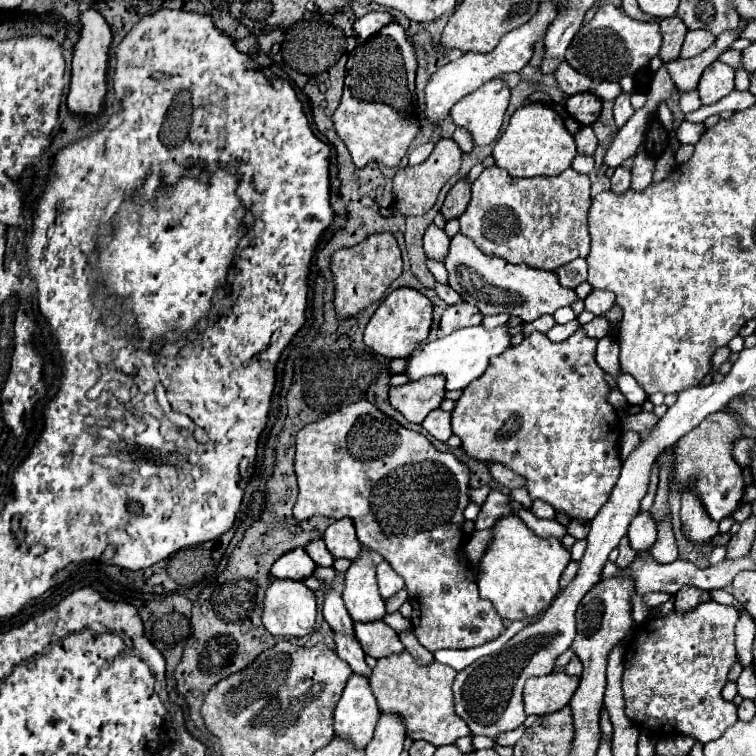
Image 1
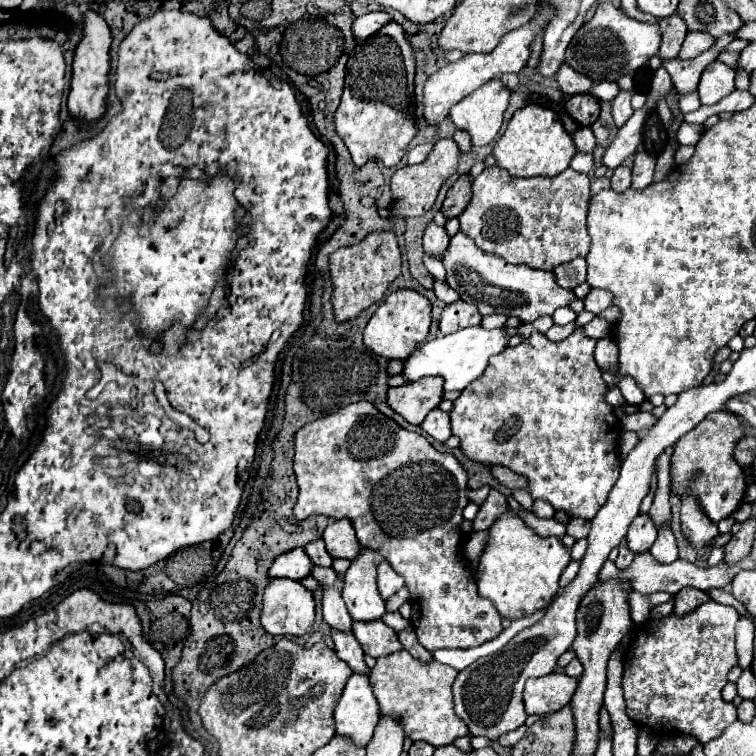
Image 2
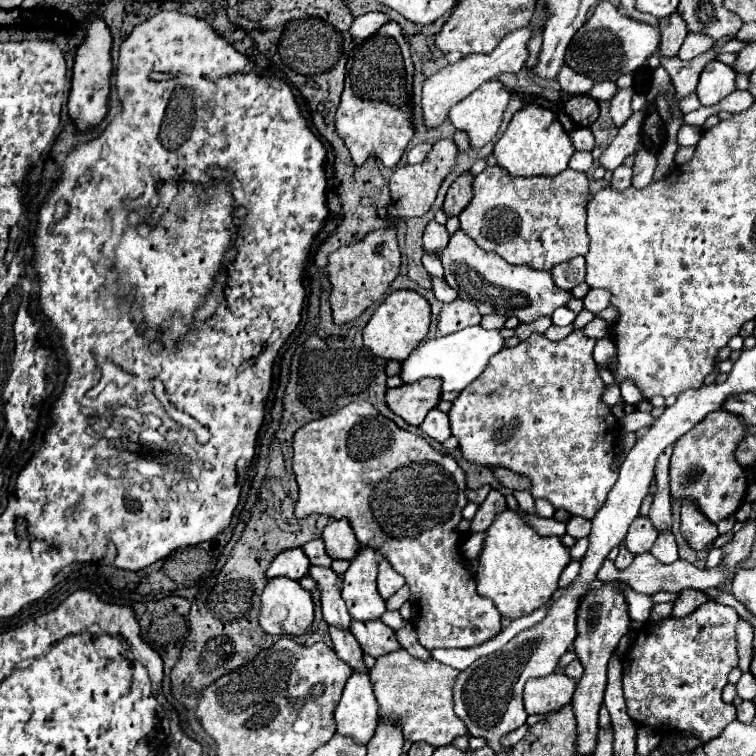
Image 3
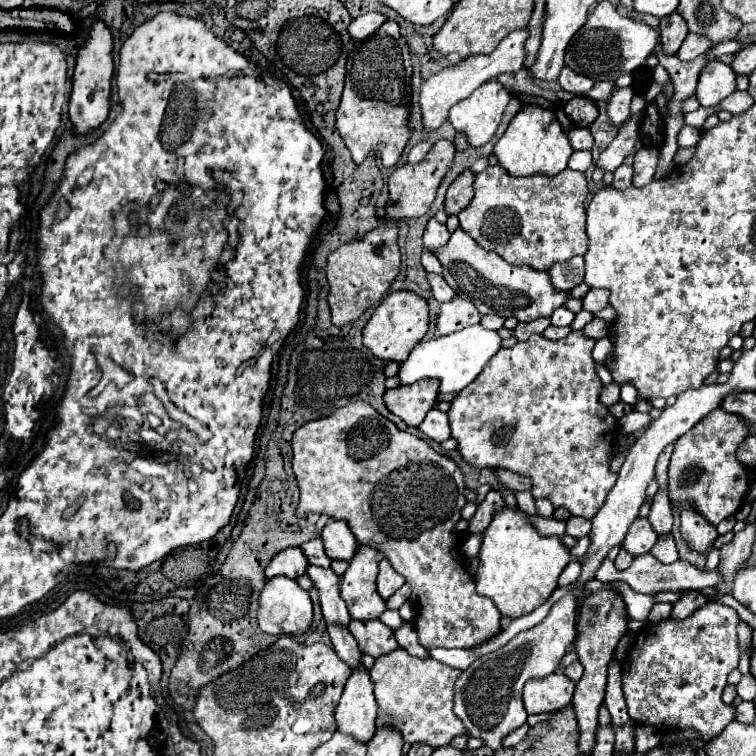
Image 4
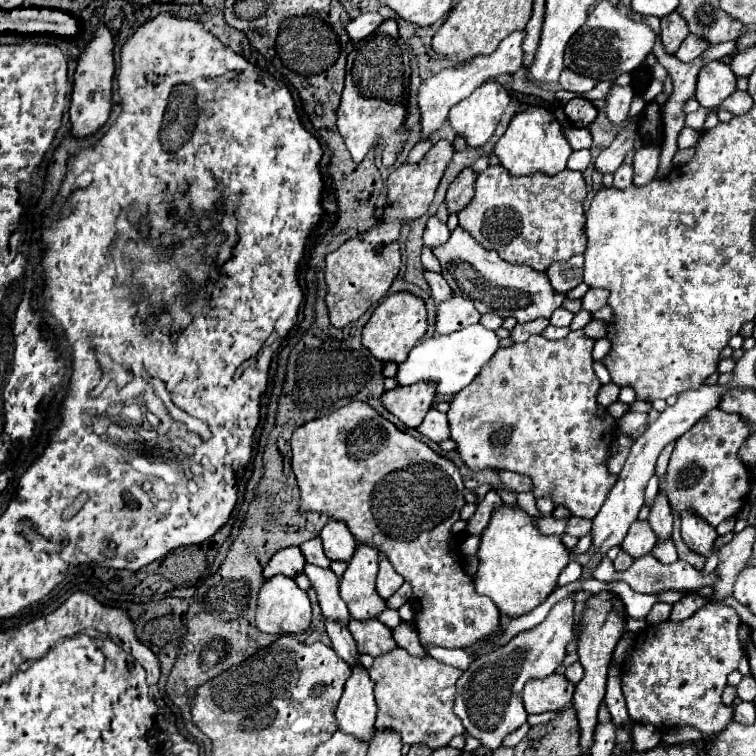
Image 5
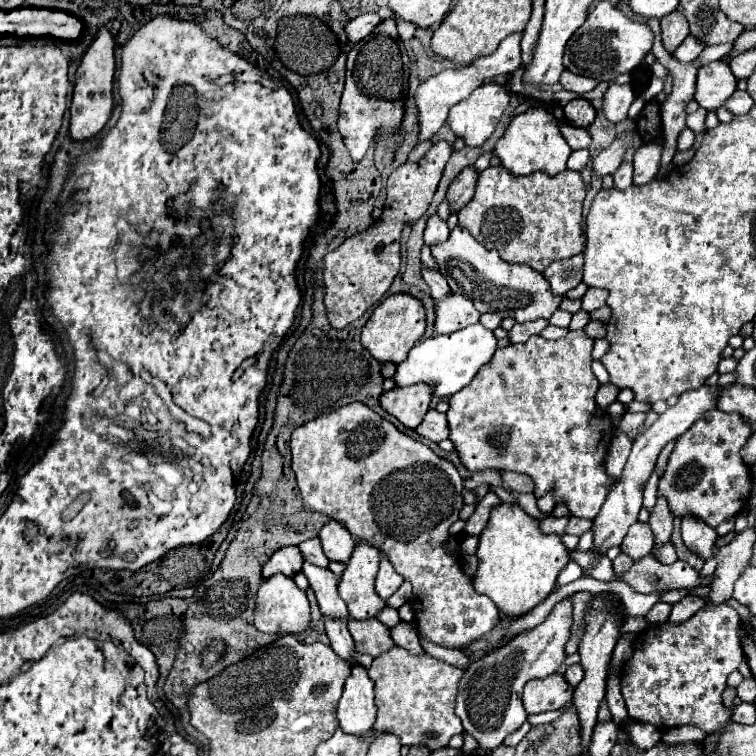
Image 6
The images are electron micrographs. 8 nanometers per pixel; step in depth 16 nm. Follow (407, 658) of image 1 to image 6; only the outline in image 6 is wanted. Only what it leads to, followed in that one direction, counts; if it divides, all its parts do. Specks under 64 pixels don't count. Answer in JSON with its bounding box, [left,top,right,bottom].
[368,646,464,750]

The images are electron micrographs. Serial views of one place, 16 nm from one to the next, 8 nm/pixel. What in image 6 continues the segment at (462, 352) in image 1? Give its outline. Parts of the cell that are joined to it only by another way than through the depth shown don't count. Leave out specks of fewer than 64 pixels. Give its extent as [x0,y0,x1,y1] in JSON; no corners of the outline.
[396,324,498,396]

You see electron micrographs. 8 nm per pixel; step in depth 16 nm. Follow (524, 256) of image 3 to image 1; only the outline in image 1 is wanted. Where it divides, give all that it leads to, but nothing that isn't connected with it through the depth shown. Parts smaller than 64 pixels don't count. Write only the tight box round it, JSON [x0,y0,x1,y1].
[458,166,590,270]

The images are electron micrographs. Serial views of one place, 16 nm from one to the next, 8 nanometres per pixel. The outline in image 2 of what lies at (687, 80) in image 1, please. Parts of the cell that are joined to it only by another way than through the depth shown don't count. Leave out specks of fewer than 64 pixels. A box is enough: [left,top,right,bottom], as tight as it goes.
[662,34,738,94]

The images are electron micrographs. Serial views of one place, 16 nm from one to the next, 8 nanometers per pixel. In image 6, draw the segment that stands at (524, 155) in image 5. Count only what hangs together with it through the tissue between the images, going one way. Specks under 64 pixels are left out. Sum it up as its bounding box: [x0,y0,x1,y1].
[494,108,572,176]

